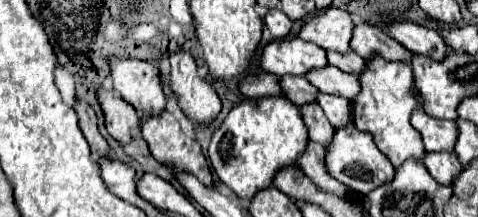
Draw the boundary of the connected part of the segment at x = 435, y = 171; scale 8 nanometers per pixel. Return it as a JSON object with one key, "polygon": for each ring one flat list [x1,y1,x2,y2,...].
{"polygon":[[426,152,422,162,442,184,452,184,452,178,462,170,462,164,454,152]]}

